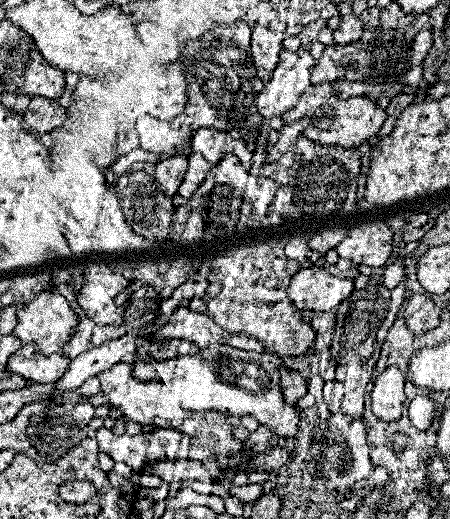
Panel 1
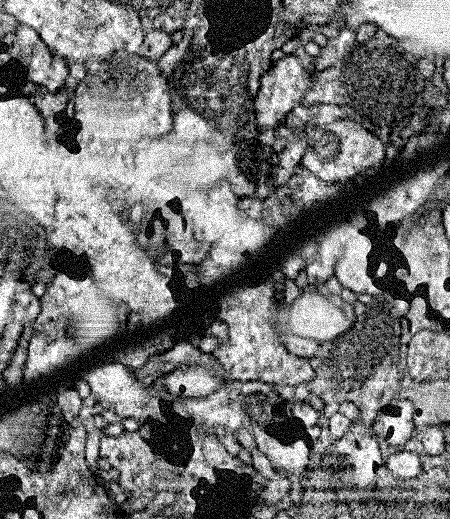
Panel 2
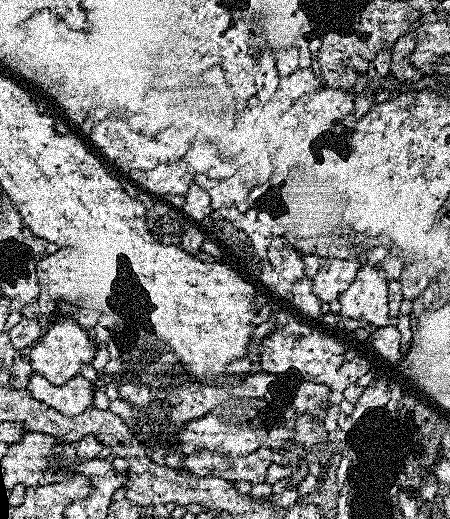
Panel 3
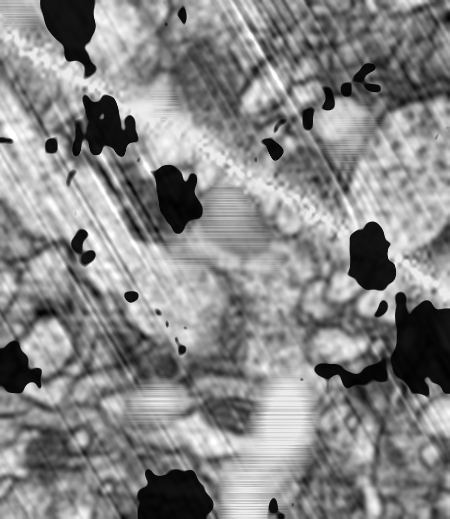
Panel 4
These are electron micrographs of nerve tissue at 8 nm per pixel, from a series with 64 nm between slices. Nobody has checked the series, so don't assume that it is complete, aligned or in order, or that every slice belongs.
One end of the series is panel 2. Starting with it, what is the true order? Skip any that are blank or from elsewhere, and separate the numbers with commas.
2, 1, 4, 3

